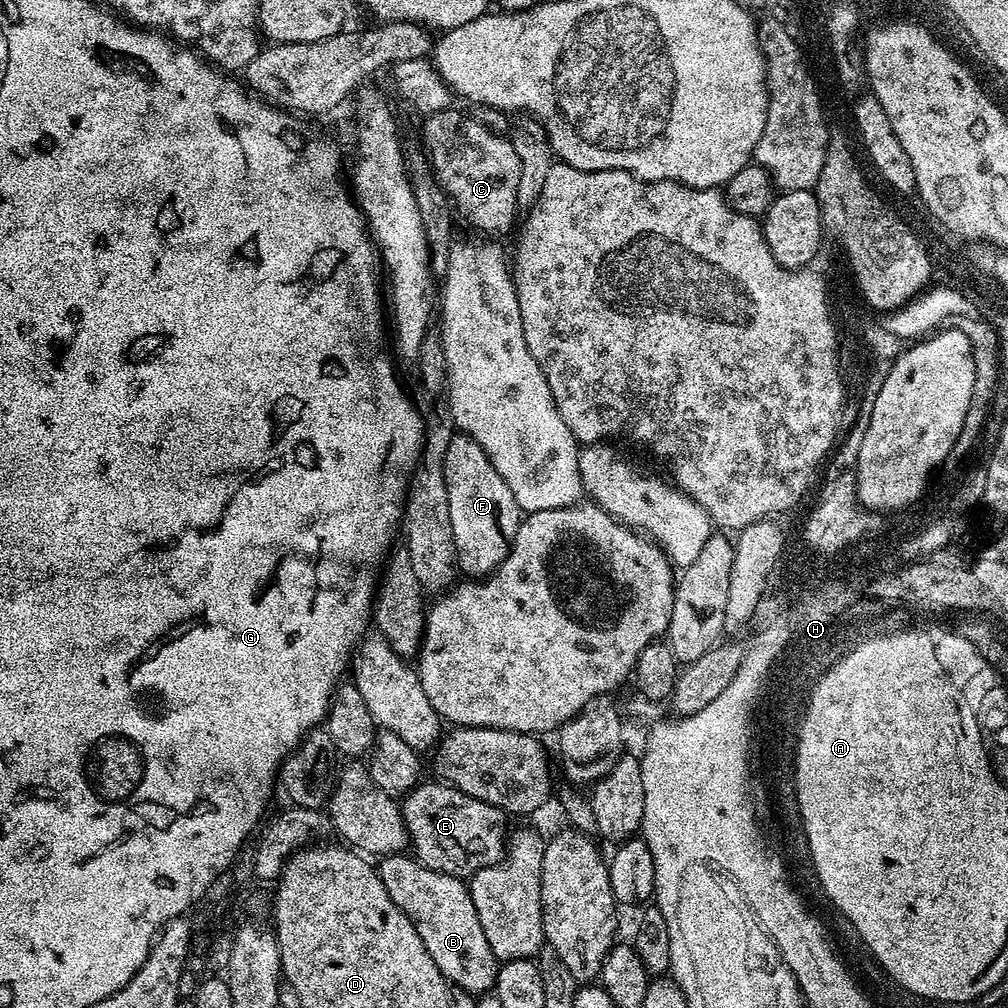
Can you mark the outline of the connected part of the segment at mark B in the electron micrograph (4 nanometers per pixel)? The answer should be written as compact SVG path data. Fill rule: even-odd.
M408 854L383 857L379 861L378 871L382 878L382 886L386 886L386 894L390 894L392 901L407 914L410 922L414 922L414 930L418 930L422 942L426 942L426 950L430 950L434 966L438 966L449 985L466 990L477 998L491 993L496 987L498 961L494 950L490 950L490 942L486 942L482 922L478 922L478 910L474 910L469 885L456 876L428 869Z

